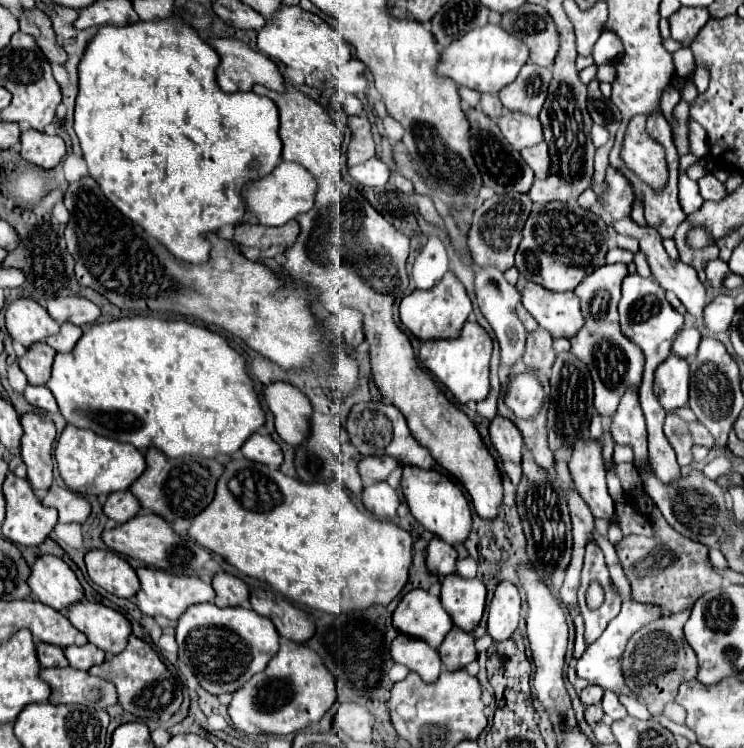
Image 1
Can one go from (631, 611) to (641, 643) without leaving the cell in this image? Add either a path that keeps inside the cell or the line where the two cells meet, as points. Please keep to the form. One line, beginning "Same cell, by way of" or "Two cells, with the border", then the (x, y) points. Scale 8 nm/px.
Two cells, with the border (632, 696), (630, 689), (626, 686), (621, 669), (621, 661), (624, 659), (628, 640), (642, 626), (653, 622), (665, 612)

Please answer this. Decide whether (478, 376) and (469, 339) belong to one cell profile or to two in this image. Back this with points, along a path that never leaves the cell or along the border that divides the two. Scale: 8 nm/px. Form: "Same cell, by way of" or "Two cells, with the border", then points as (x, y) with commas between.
Same cell, by way of (470, 377)

